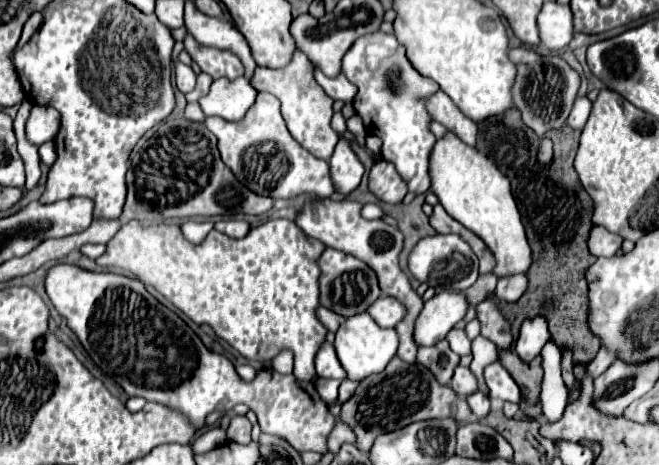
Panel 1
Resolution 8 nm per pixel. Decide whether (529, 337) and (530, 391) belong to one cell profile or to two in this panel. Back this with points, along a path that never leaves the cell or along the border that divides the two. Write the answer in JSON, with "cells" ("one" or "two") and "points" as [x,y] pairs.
{"cells":"two","points":[[515,352],[525,363],[533,362],[540,355]]}

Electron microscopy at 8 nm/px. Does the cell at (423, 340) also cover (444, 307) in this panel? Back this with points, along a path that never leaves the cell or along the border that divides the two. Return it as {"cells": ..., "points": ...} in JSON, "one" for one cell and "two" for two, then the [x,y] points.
{"cells":"one","points":[[433,324]]}

